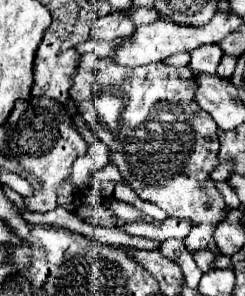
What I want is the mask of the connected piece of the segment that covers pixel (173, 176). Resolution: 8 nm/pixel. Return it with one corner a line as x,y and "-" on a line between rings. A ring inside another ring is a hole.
84,54
76,68
76,80
70,88
70,96
76,100
80,114
86,118
90,128
98,132
98,138
110,148
112,164
118,166
130,188
142,200
160,206
168,216
192,220
194,226
188,234
190,252
210,250
216,256
222,254
216,246
214,230
222,220
224,200
210,180
210,172
218,166
218,128
208,112
200,110
194,102
196,86
192,82
192,70
188,66
174,68
164,64
118,68
108,58
102,58
102,64
98,56
-
102,90
122,96
126,100
120,120
122,134
112,136
112,130
100,120
94,100
-
148,118
154,120
154,126
140,126
-
134,130
136,134
128,134

